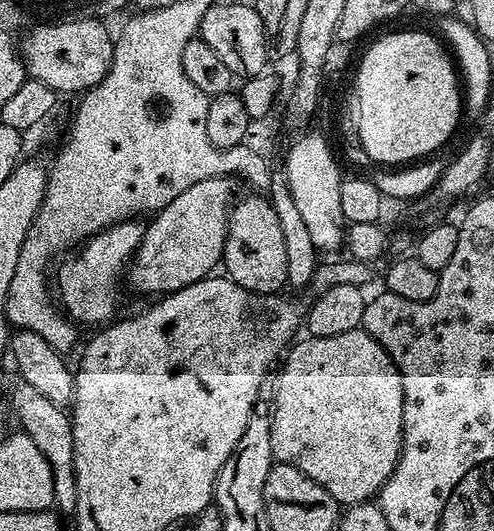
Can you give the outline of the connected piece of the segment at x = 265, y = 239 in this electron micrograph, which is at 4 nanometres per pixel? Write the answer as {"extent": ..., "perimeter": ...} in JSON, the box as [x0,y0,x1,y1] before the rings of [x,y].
{"extent":[221,195,288,293],"perimeter":[[[253,195],[235,200],[230,215],[230,225],[226,229],[226,242],[222,252],[221,264],[225,276],[253,293],[277,293],[287,288],[288,258],[284,247],[284,234],[280,231],[280,219],[276,219],[276,211],[269,200],[262,195]]]}

